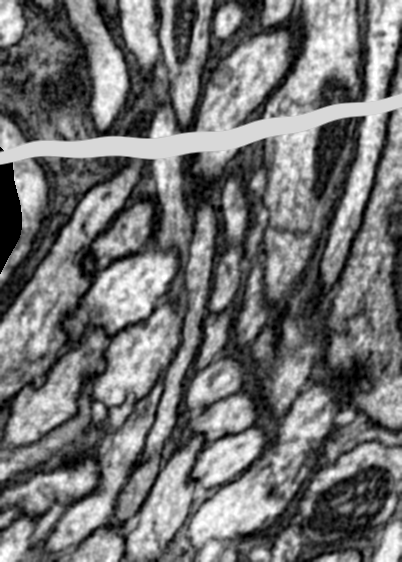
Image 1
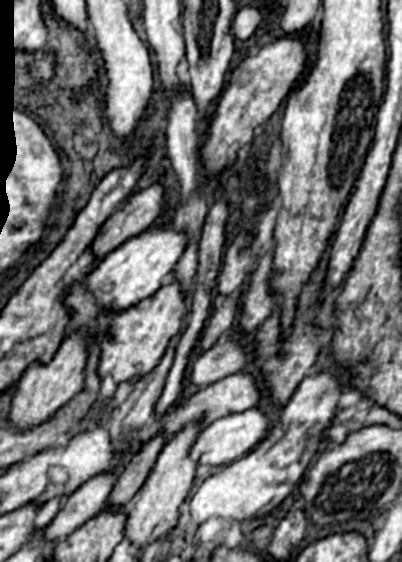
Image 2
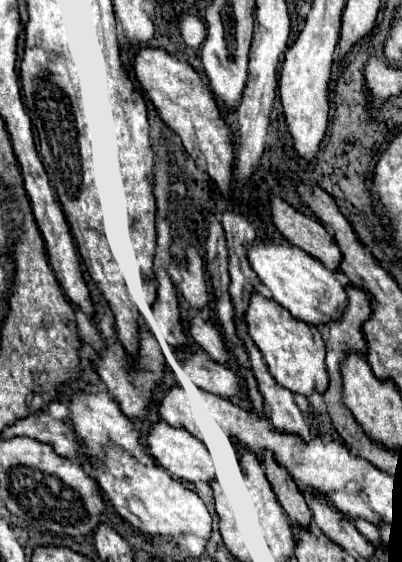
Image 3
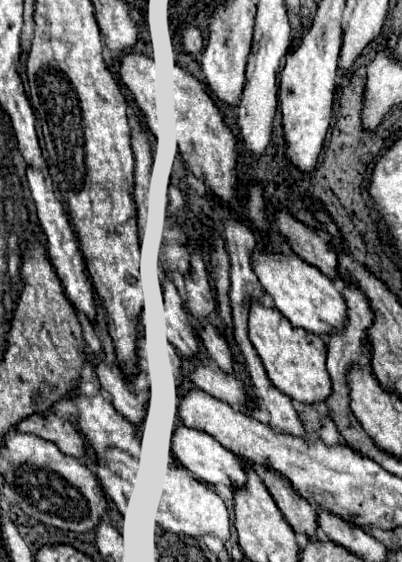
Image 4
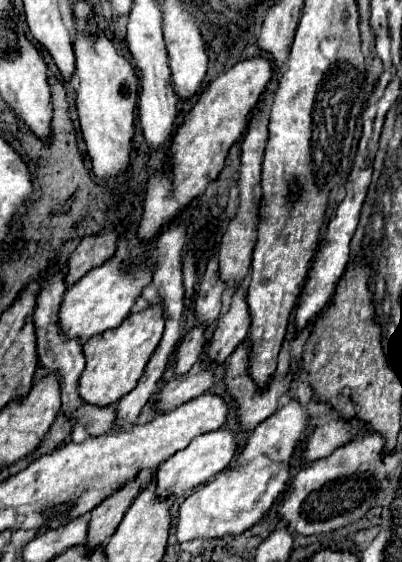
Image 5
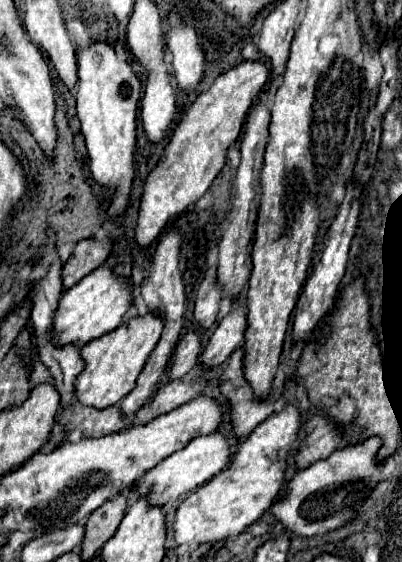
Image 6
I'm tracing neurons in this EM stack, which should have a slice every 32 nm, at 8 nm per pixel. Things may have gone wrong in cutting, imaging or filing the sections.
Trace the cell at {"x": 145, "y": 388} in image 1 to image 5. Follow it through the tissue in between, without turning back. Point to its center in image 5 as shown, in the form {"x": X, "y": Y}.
{"x": 115, "y": 360}

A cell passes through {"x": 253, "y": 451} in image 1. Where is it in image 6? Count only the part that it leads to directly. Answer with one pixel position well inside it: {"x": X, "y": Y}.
{"x": 186, "y": 470}

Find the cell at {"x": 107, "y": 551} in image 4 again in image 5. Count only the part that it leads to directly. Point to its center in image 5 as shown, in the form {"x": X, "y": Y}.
{"x": 273, "y": 554}

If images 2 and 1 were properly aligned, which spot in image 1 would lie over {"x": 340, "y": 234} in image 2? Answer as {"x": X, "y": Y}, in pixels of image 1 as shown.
{"x": 326, "y": 251}

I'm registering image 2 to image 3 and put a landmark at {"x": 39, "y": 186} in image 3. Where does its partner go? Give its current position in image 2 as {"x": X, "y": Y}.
{"x": 372, "y": 177}

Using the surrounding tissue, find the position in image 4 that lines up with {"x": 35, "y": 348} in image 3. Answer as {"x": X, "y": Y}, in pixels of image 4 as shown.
{"x": 39, "y": 343}

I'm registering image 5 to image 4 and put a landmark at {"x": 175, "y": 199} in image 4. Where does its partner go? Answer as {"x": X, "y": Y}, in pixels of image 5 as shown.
{"x": 234, "y": 198}

